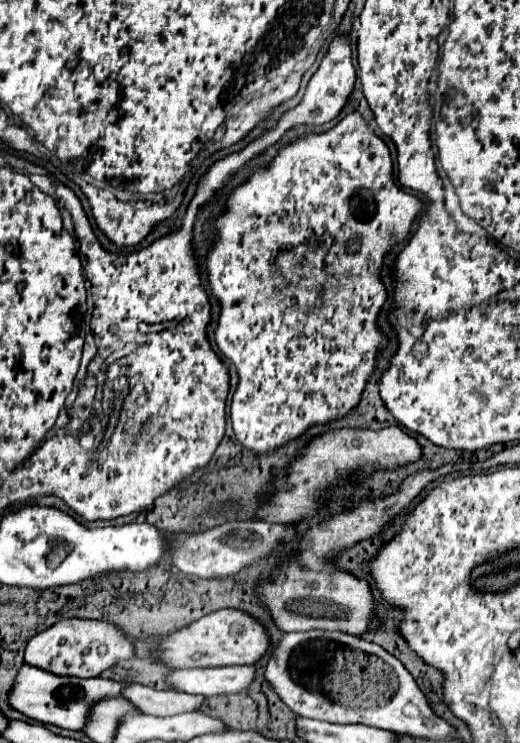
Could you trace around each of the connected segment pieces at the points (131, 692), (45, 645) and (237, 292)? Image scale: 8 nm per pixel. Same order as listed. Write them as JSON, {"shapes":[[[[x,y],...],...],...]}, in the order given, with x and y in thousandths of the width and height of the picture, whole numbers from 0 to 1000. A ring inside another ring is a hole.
{"shapes":[[[[262,921],[235,926],[231,934],[273,961],[296,964],[369,958],[392,945],[392,939],[377,939],[369,934],[346,934],[335,929],[304,929],[296,923],[262,923]]],[[[115,834],[108,843],[69,853],[54,861],[46,875],[46,891],[54,896],[100,904],[108,910],[146,910],[146,913],[185,913],[196,902],[212,899],[227,888],[258,886],[254,867],[238,853],[208,837],[188,834]]],[[[688,151],[669,153],[662,162],[654,162],[638,175],[623,178],[623,180],[596,180],[585,183],[577,188],[569,188],[565,194],[550,197],[523,218],[523,223],[508,226],[508,229],[492,229],[485,234],[485,240],[465,248],[462,253],[454,253],[446,258],[446,264],[438,266],[438,283],[431,288],[423,288],[415,296],[404,299],[408,307],[415,307],[415,326],[412,334],[404,339],[404,345],[396,347],[400,358],[400,377],[408,385],[412,398],[423,404],[427,409],[427,423],[423,423],[423,433],[415,441],[415,463],[427,471],[427,476],[446,485],[446,490],[454,493],[458,503],[462,503],[462,517],[450,528],[446,536],[446,549],[442,549],[442,563],[446,563],[446,573],[454,581],[454,590],[465,595],[465,600],[473,600],[485,608],[519,608],[538,603],[542,598],[581,587],[585,579],[592,579],[600,571],[627,571],[635,565],[658,563],[662,557],[669,557],[685,544],[692,540],[698,524],[719,501],[719,487],[723,487],[723,471],[735,468],[746,458],[731,450],[727,439],[723,439],[723,425],[735,415],[735,409],[742,406],[742,388],[735,385],[735,380],[727,377],[731,371],[731,358],[735,350],[742,345],[742,339],[769,323],[777,323],[788,312],[788,301],[796,299],[796,293],[812,285],[812,272],[800,264],[785,264],[781,258],[773,258],[754,240],[754,215],[750,215],[750,202],[746,197],[712,178],[712,172],[704,170],[700,159]],[[542,336],[569,336],[588,347],[608,345],[608,358],[615,358],[627,366],[627,380],[619,382],[619,388],[612,390],[612,404],[615,406],[600,406],[588,404],[585,409],[573,404],[573,398],[565,396],[565,390],[554,385],[554,380],[542,380],[538,369],[523,369],[527,358],[531,358],[531,345]]]]}

